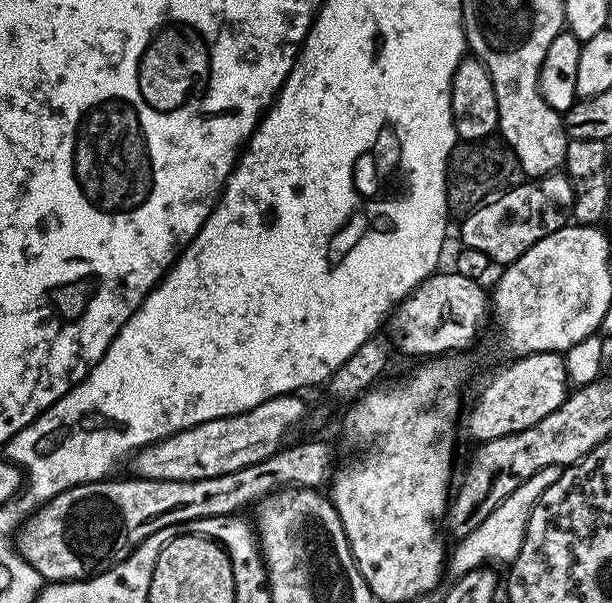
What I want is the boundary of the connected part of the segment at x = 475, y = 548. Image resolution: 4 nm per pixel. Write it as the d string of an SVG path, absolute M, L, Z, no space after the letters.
M559 466L543 468L541 472L535 473L525 484L521 484L521 487L510 493L481 524L472 527L462 537L463 542L459 543L454 550L452 548L447 561L448 573L452 573L451 576L456 578L491 564L493 560L504 562L504 564L514 562L519 555L524 534L527 531L533 504L540 498L541 492L560 479L562 471L562 467Z

